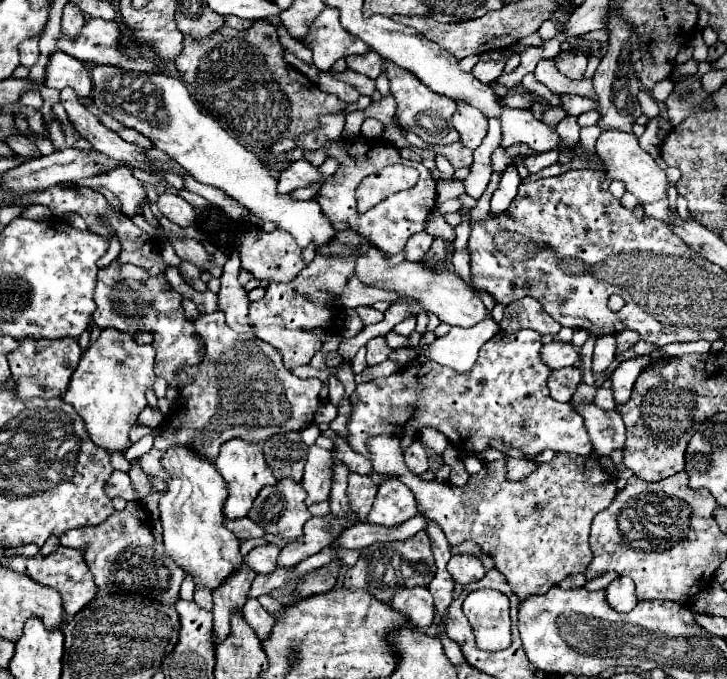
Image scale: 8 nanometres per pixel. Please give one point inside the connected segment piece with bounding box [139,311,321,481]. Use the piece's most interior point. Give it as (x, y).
(241, 390)

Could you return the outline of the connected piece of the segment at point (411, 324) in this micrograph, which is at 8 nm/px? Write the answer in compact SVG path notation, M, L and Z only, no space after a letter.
M411 315L411 317L407 317L405 321L401 321L399 325L395 325L395 333L399 333L399 335L405 335L405 337L409 337L413 331L415 331L415 323L417 323L417 319L415 319L415 315Z

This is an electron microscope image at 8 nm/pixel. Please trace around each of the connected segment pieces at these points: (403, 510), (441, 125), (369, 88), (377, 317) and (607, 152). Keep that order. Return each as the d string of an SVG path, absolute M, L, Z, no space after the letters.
M385 479L379 485L373 509L369 513L369 523L391 527L415 517L417 513L419 511L411 489L399 479Z
M387 63L387 77L391 85L391 95L397 101L397 119L405 131L417 133L427 145L451 145L459 141L459 133L451 125L451 115L457 109L457 103L453 99L433 93L415 75L411 75L411 71L401 69L395 63Z
M347 69L343 73L331 73L331 75L335 79L339 79L339 81L343 81L343 83L355 87L359 91L359 95L373 95L373 91L375 91L375 81L373 79L369 79L365 75L359 75L359 73L351 71L351 69Z
M357 307L355 311L359 313L363 325L373 325L373 323L383 321L383 313L379 313L379 311L373 309L373 307Z
M603 131L597 139L597 153L599 157L605 161L607 165L607 179L609 181L621 181L625 183L625 189L631 191L639 201L657 201L657 199L663 199L667 195L667 175L665 171L653 161L653 157L643 151L639 147L639 141L633 133L625 133L625 131Z

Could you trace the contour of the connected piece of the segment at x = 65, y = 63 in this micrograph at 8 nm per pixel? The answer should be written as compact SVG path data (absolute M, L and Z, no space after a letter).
M61 51L49 57L45 85L57 91L71 87L79 97L91 97L91 89L93 89L93 81L89 77L87 67L75 57L63 55Z

